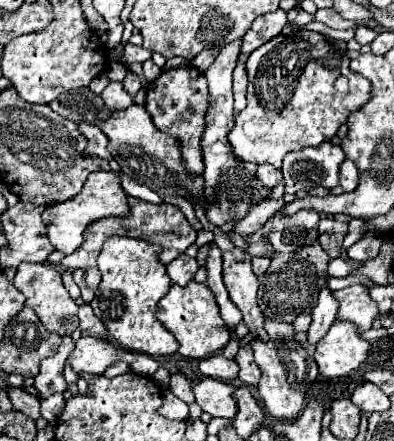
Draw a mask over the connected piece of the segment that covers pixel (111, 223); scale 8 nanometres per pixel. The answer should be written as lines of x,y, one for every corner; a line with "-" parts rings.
135,197
127,199
129,205
129,215
127,217
107,217
107,219
97,219
91,227
87,227
85,231
85,239
83,245
79,249
75,249
71,255
65,255
61,265
67,269
89,269
95,267
95,259
101,251
101,245
113,237
113,235
125,235
125,237
133,237
133,239
143,239
149,243
159,245
163,251
159,253
159,261
163,265
167,265
169,261
173,261
177,255
181,255
189,245
195,243
197,239
197,231
191,227
189,221
178,207
173,205
153,205

